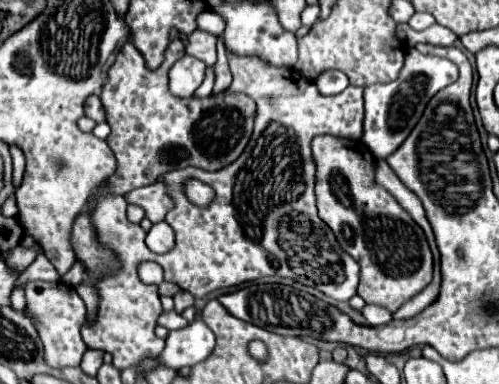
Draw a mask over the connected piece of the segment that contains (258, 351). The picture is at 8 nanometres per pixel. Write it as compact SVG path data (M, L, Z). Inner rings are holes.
M260 340L250 342L248 352L250 352L250 356L254 356L254 360L258 360L258 362L266 362L266 358L268 358L268 350L266 350L266 346L264 346Z

